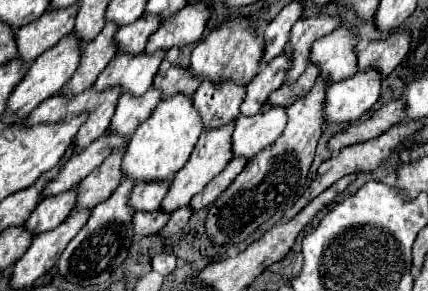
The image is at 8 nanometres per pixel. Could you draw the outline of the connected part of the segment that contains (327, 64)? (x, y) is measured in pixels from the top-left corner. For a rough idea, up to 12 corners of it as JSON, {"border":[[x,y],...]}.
{"border":[[345,26],[313,44],[311,62],[339,82],[357,72],[357,36]]}

